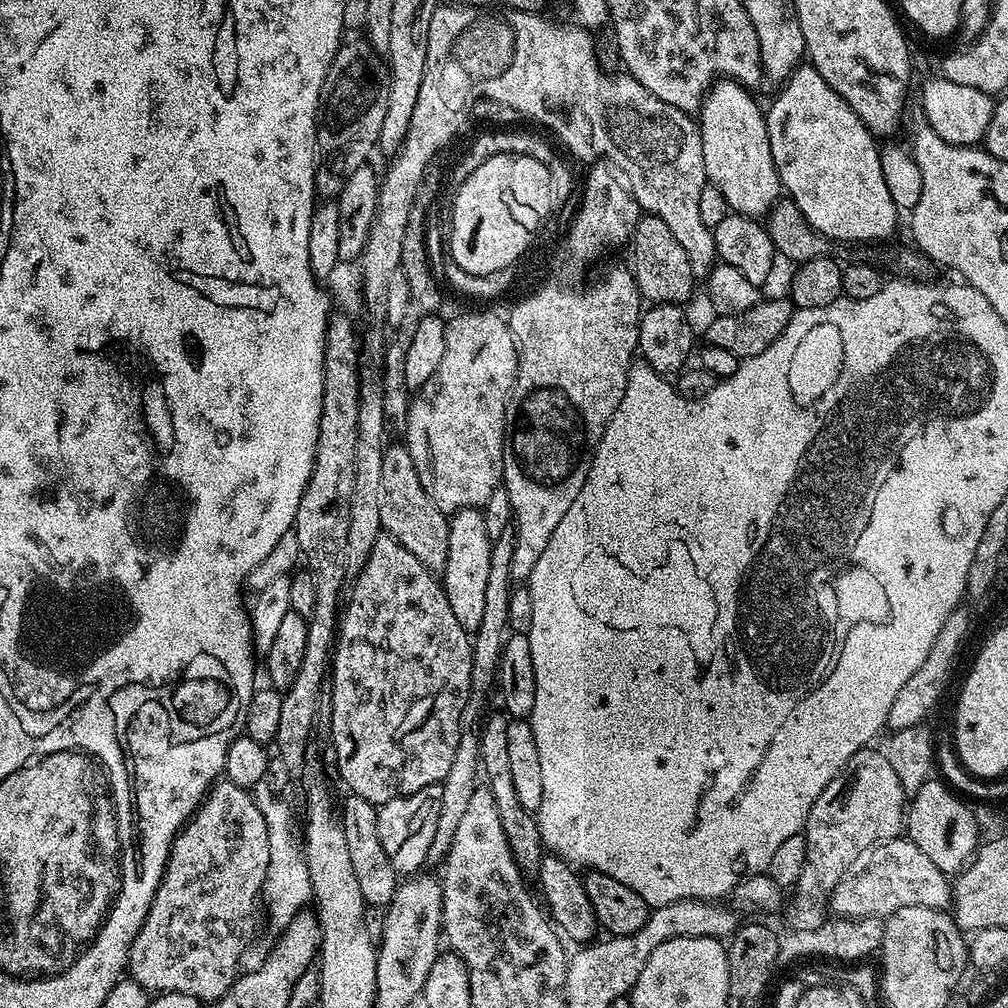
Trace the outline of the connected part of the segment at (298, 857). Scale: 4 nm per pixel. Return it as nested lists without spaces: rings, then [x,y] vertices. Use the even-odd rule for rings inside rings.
[[[268,786],[261,787],[255,793],[256,805],[262,812],[268,827],[268,842],[270,844],[270,862],[268,876],[264,880],[263,899],[268,899],[268,916],[276,930],[283,929],[284,925],[305,907],[312,895],[312,883],[308,867],[304,861],[304,854],[298,845],[298,840],[292,837],[292,808],[280,796],[275,796]]]

